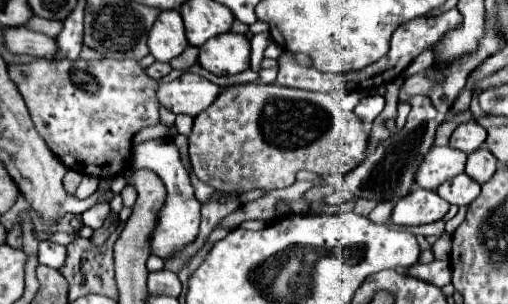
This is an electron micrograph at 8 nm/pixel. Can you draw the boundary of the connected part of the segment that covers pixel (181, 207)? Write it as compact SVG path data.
M165 137L135 145L133 147L133 167L137 167L137 169L145 167L145 169L155 171L167 187L167 197L165 197L165 203L161 205L161 209L157 213L153 239L149 241L149 245L151 245L149 251L151 251L151 255L161 257L161 259L173 257L185 245L189 245L197 239L199 223L201 223L201 203L195 199L195 193L193 193L191 181L189 181L189 173L181 165L177 145L171 139L165 139Z

